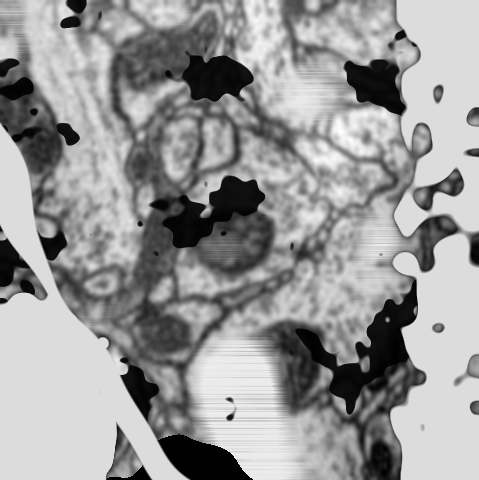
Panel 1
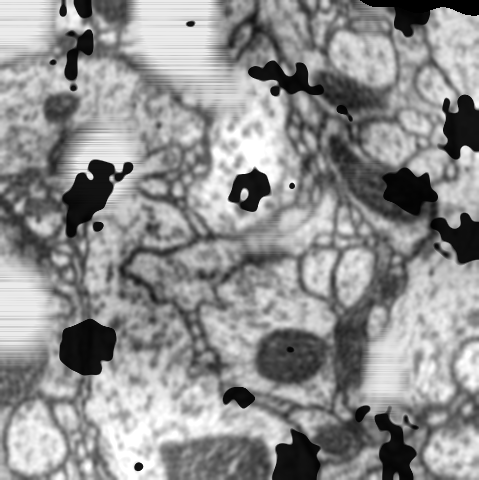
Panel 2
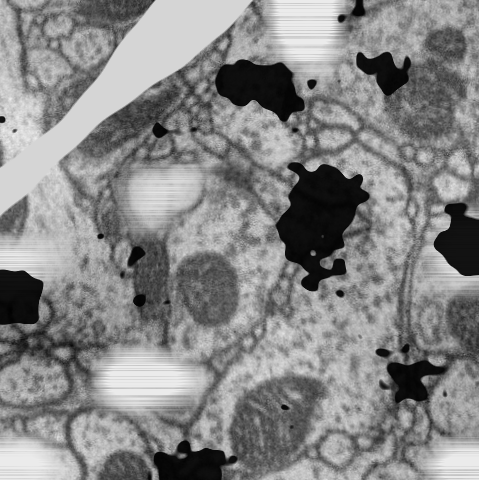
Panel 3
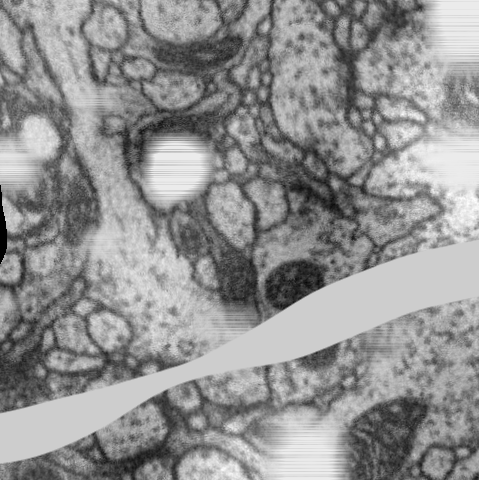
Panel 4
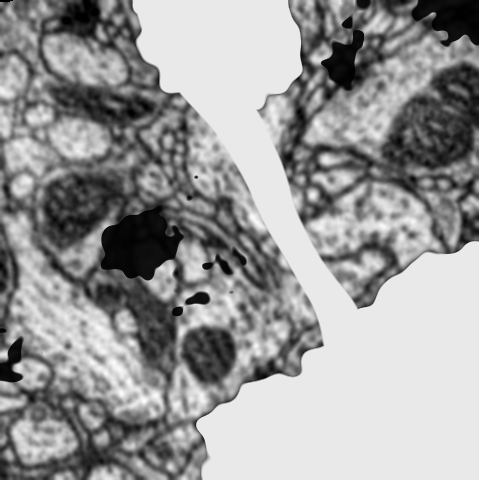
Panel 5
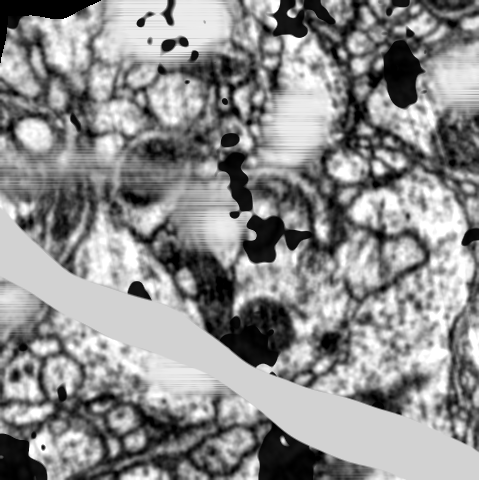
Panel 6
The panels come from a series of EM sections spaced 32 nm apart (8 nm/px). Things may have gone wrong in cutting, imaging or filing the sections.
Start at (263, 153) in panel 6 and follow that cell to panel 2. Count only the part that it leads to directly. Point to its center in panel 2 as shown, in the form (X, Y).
(287, 220)

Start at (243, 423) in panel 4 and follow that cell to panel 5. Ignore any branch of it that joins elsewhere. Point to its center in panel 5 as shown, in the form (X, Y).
(135, 440)

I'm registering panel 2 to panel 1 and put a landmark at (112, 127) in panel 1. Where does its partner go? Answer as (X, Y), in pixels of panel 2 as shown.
(427, 249)

